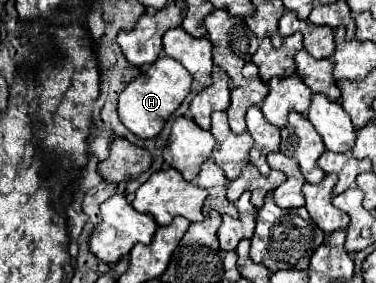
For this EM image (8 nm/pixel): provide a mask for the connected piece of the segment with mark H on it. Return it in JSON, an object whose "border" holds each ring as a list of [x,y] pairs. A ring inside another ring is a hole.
{"border":[[[160,57],[120,93],[118,117],[136,137],[152,139],[162,131],[166,119],[186,99],[186,95],[190,93],[190,85],[192,85],[190,73],[176,59]]]}

